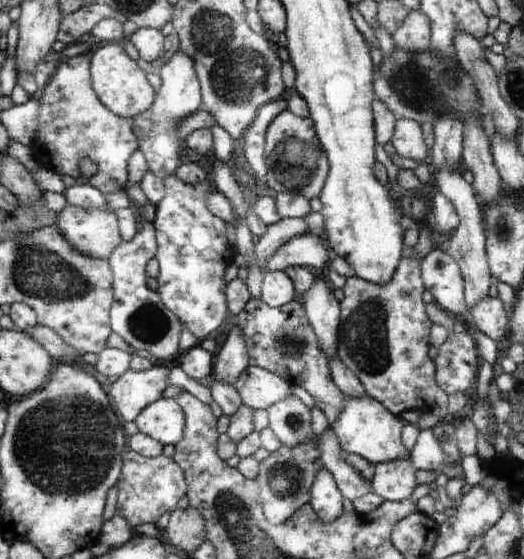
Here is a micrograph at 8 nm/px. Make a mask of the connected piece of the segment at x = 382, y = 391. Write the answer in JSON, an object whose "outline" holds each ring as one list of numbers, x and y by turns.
{"outline":[[406,247,404,253,402,254,401,261,399,262,396,272,393,274,393,277,385,285,377,285,376,283,366,282,364,279,358,278,356,275,347,278,345,282,345,287,343,288,343,294,345,298,341,302,341,319,339,322,339,342,338,342,338,360,344,364,347,369,350,369,357,379,361,382,363,389,366,394,373,399,379,400,387,410,391,411,393,415,406,418,407,415,411,413,423,413,430,412,437,409,437,412,441,417,445,417,449,412,448,404,448,395,437,385,435,370,436,366,433,366,431,358,427,356,427,350,429,350,429,342,431,341,431,322,425,314,426,304,423,304,421,300,421,292,425,289,423,286,424,282,421,282,423,272,420,271,421,267,421,258,415,254,413,247]]}

